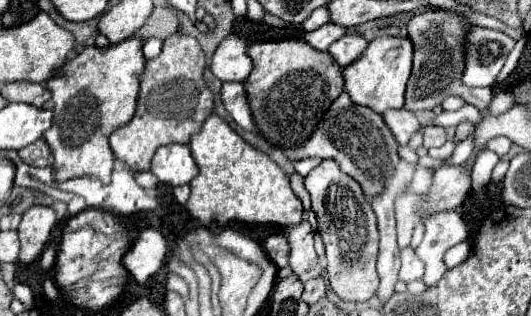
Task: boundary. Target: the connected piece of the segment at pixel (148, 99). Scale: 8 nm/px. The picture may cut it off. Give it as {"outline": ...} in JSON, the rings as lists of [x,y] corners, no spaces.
{"outline":[[[172,34],[164,40],[158,58],[146,62],[140,78],[140,96],[134,118],[118,126],[110,136],[110,146],[116,160],[128,164],[132,172],[148,170],[150,158],[160,146],[188,144],[190,136],[198,134],[204,120],[214,114],[214,94],[204,80],[206,58],[196,38]]]}

